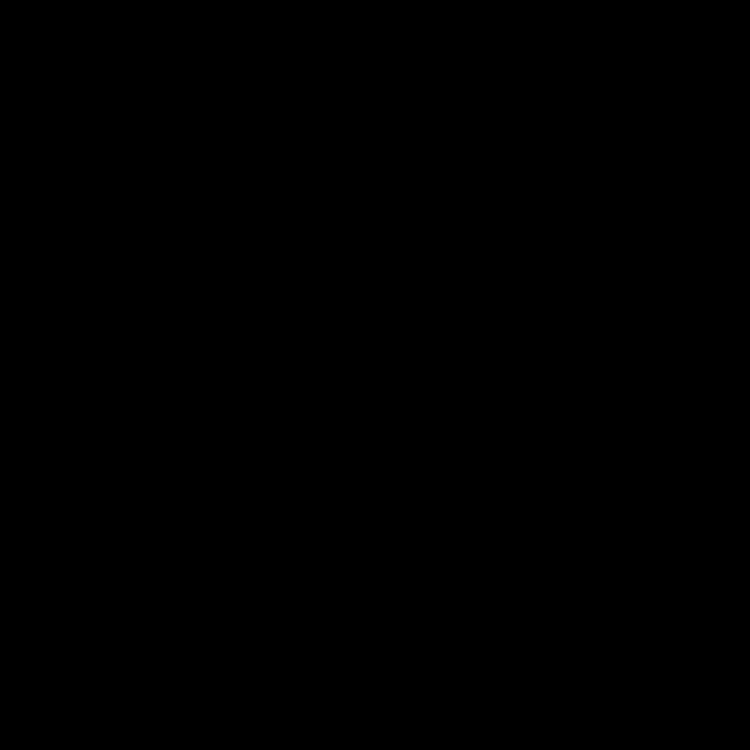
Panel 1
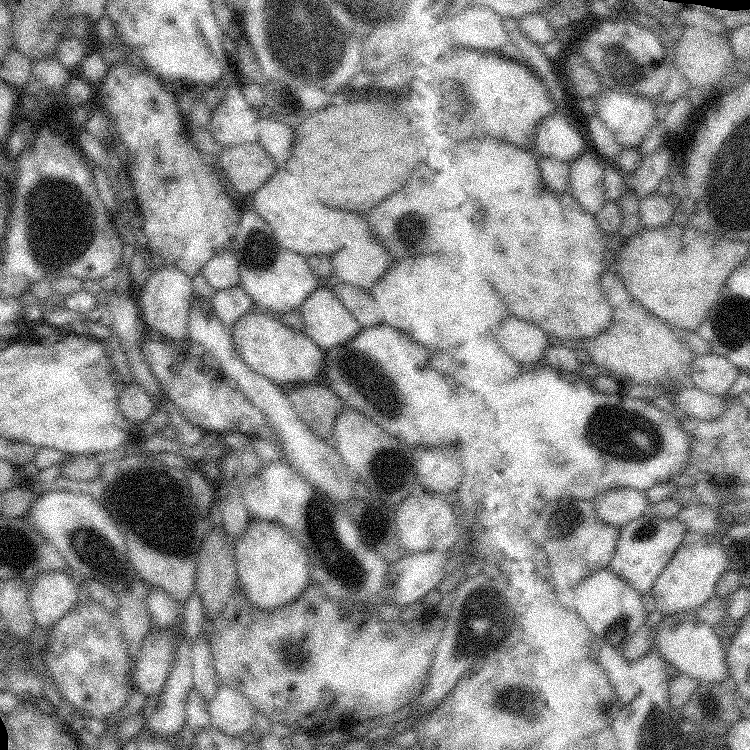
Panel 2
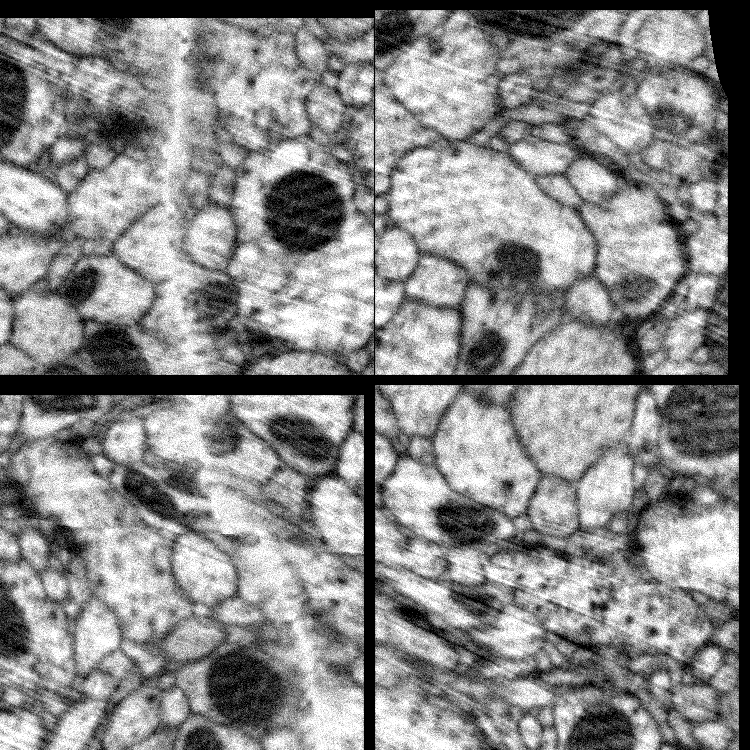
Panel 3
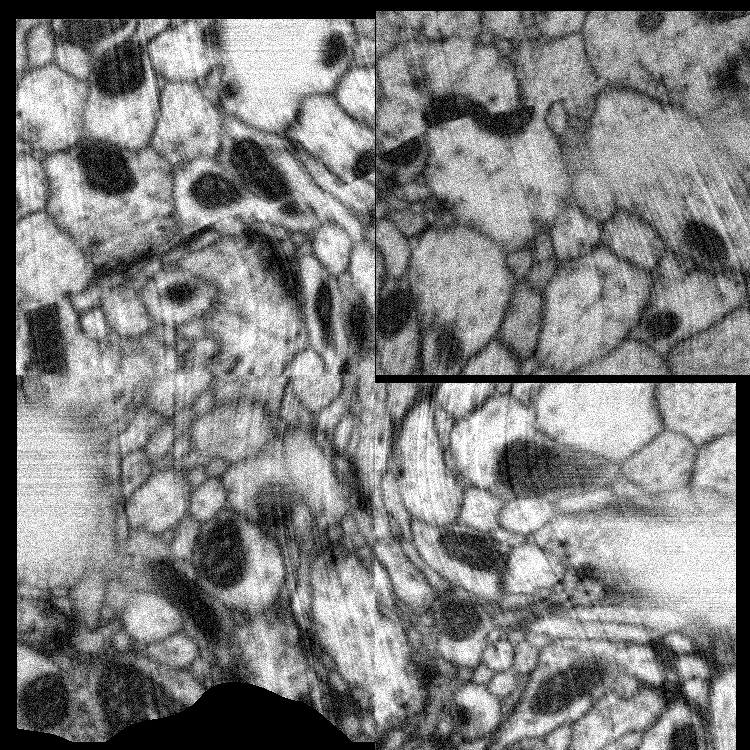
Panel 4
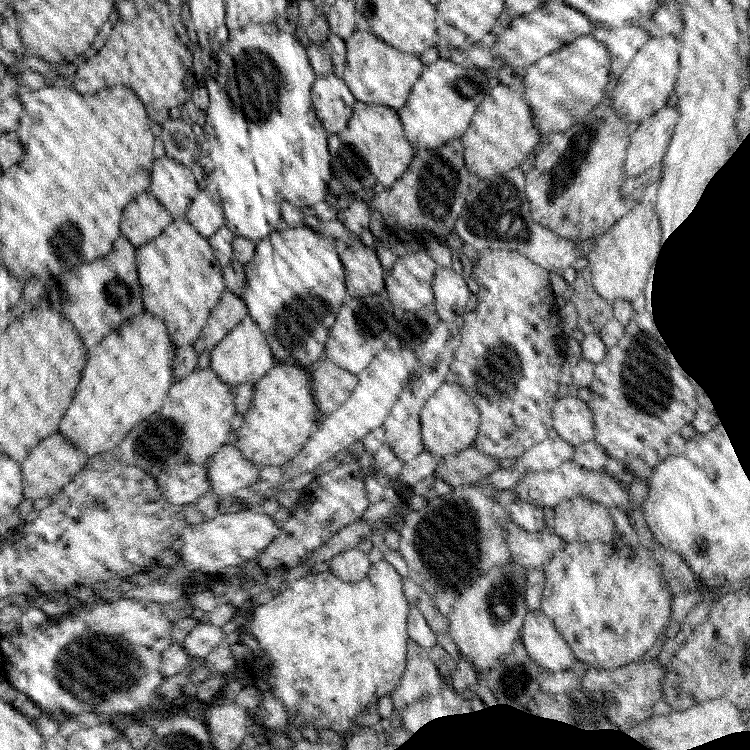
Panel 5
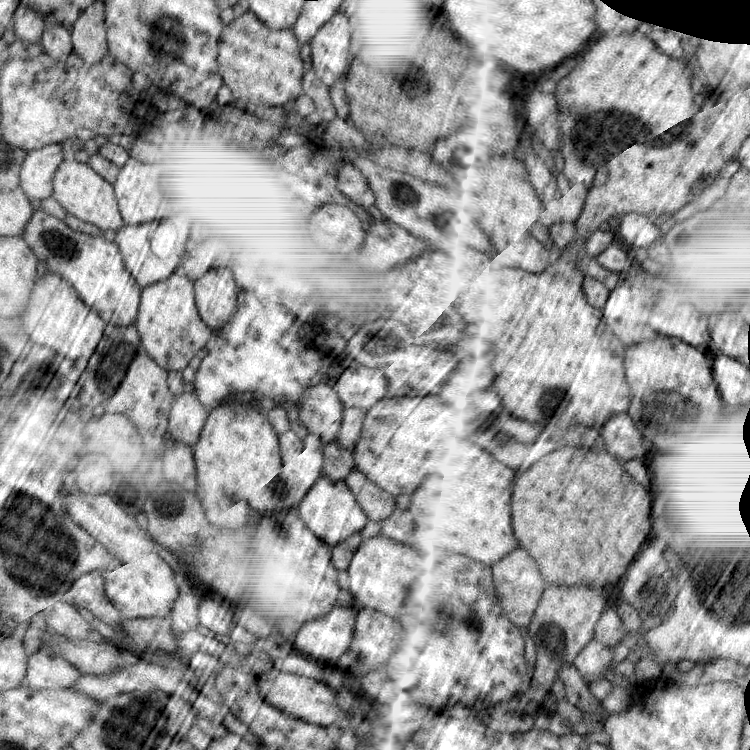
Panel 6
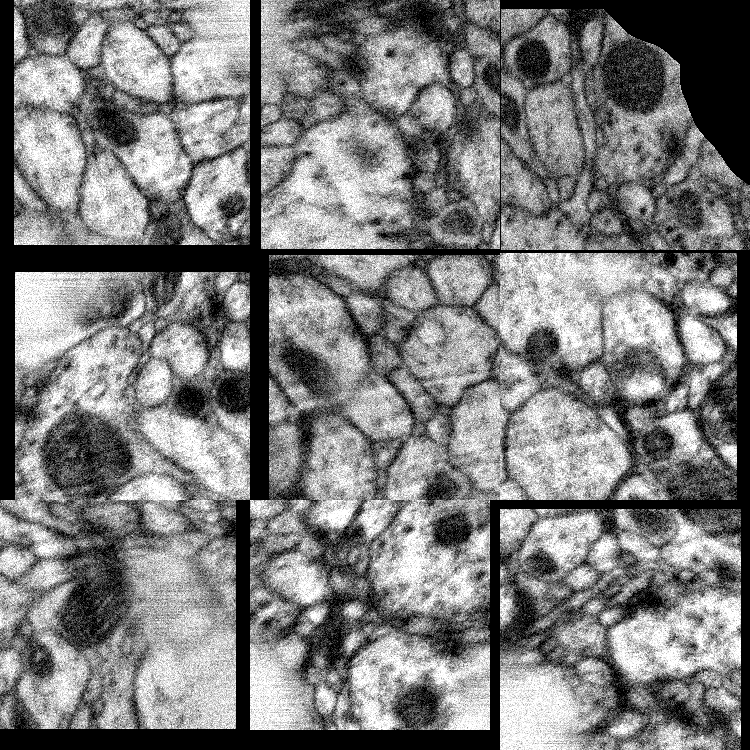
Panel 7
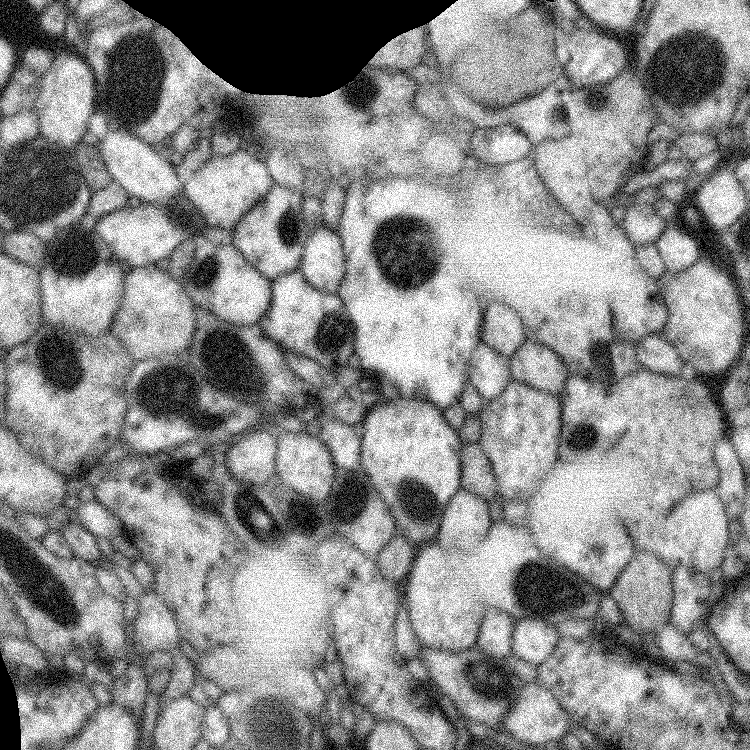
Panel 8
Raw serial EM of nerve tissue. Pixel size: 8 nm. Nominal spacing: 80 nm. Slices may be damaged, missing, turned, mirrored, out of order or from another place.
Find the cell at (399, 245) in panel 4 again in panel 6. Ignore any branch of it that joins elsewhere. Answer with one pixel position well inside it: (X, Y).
(178, 463)

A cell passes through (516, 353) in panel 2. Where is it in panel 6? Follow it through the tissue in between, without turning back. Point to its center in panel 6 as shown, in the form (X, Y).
(417, 371)

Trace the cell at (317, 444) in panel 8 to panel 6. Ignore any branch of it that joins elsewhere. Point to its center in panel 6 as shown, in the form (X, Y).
(113, 436)

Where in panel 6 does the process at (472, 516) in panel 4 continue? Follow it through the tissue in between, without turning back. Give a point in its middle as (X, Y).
(329, 637)

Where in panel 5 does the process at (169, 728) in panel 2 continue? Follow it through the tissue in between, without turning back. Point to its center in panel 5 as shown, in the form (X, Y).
(546, 489)

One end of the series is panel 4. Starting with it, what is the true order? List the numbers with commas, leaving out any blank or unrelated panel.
4, 8, 3, 2, 5, 7, 6

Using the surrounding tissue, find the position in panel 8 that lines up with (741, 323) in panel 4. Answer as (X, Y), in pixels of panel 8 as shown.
(636, 379)

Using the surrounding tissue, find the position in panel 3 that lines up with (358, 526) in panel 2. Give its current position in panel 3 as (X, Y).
(191, 491)

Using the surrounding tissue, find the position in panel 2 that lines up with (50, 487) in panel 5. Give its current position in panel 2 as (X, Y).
(228, 170)

